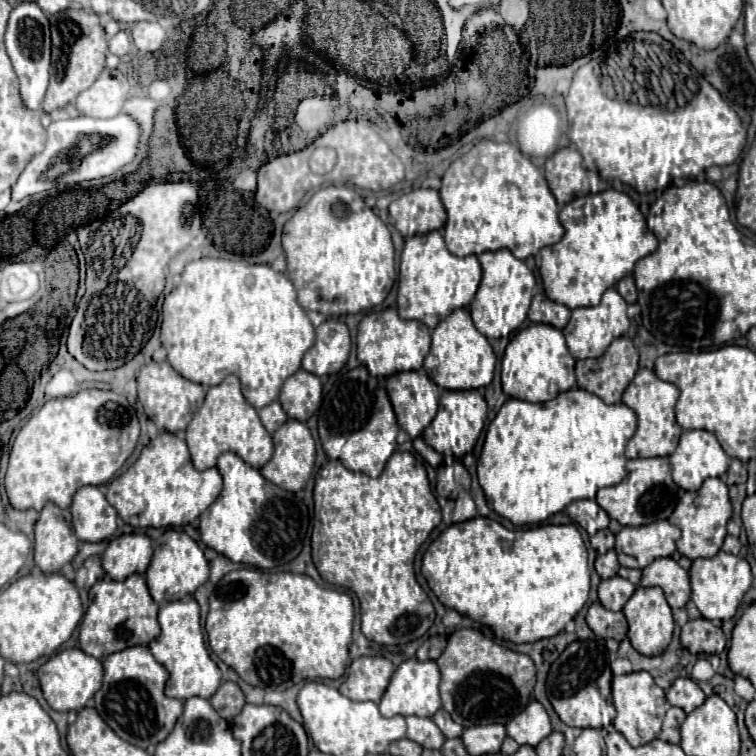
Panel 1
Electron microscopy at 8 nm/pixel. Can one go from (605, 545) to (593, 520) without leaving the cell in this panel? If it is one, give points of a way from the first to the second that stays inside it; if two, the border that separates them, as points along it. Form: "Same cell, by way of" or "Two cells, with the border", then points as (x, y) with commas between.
Two cells, with the border (590, 538), (592, 538), (598, 531), (608, 528)

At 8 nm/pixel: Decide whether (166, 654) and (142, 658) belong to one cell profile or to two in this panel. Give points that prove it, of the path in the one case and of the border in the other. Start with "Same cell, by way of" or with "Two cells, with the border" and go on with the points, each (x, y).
Two cells, with the border (148, 646), (156, 661), (164, 665), (170, 672), (170, 678), (165, 686), (165, 694), (169, 698), (184, 701)

